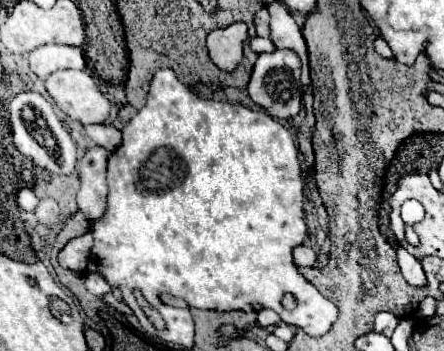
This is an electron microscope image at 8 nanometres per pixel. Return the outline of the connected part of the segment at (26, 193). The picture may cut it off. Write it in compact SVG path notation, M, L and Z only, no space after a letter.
M22 188L22 190L18 192L18 206L20 206L22 210L34 212L36 206L38 206L38 202L40 202L40 198L36 196L34 188Z

